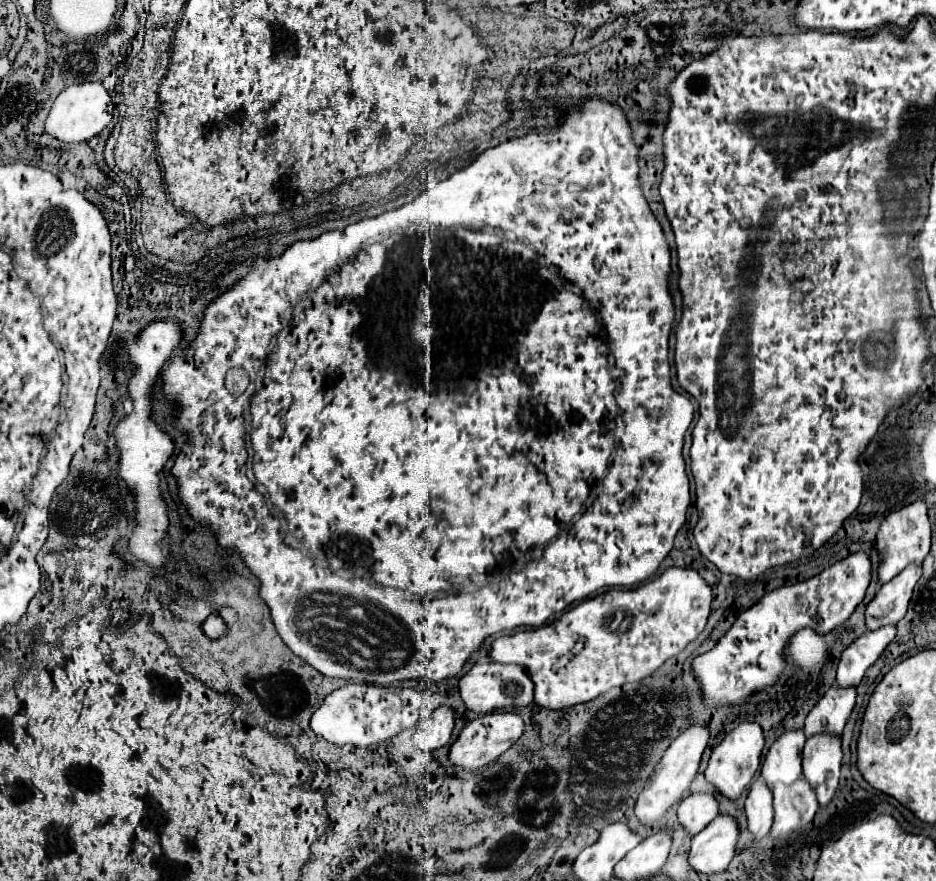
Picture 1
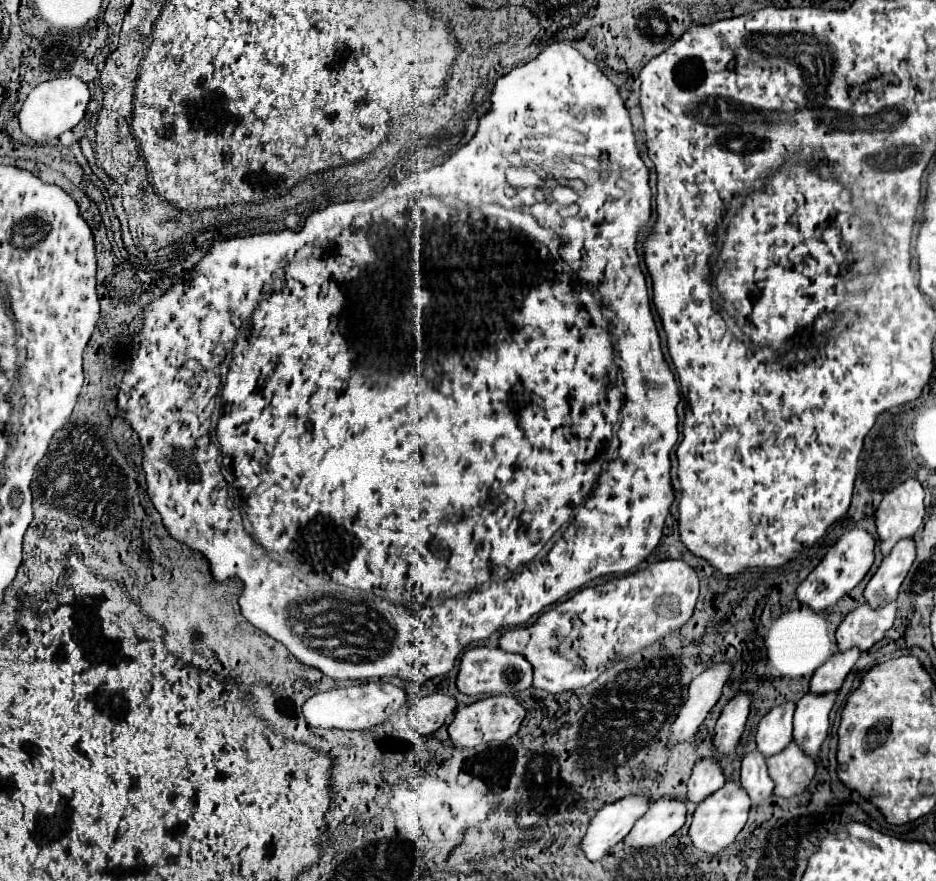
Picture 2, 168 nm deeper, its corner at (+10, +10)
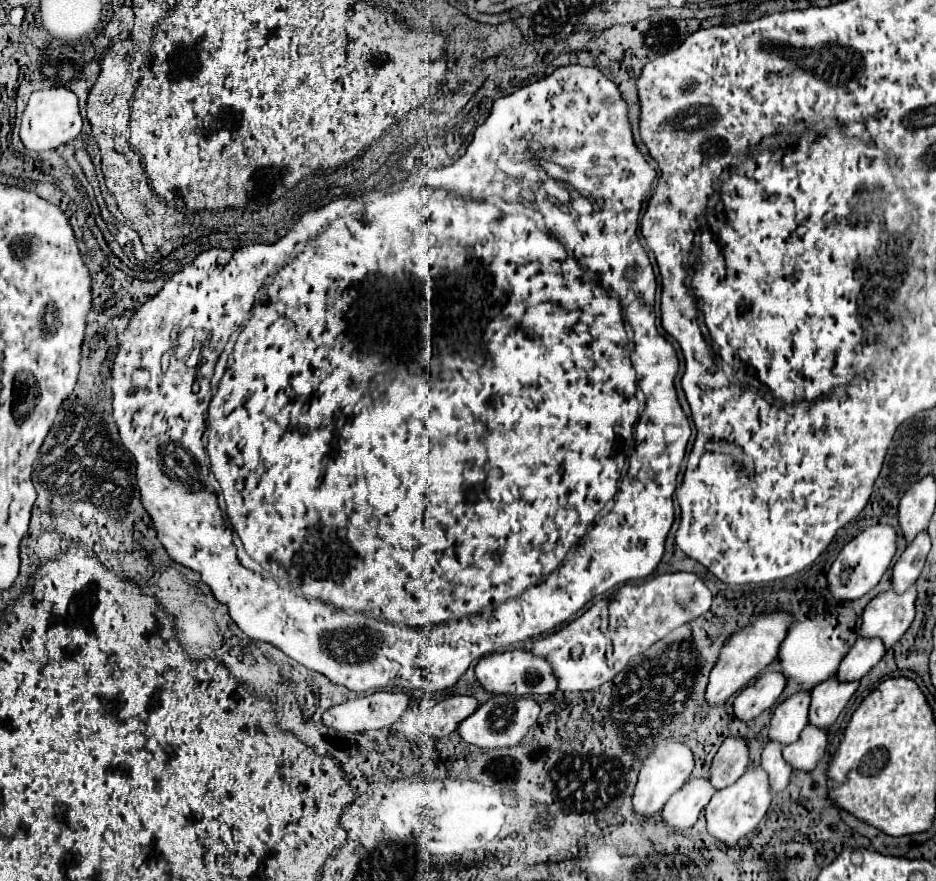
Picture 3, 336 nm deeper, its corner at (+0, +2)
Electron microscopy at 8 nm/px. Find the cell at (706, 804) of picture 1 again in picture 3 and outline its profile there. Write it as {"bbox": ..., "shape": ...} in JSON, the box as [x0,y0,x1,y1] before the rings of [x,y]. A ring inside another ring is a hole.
{"bbox":[710,737,748,789],"shape":[[[728,737],[710,767],[710,783],[714,789],[722,789],[732,785],[740,775],[744,775],[748,767],[748,749],[742,737]]]}

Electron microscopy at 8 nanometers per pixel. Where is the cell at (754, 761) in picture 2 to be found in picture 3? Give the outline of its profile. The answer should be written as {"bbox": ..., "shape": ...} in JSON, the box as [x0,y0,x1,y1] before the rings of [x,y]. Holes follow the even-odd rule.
{"bbox":[760,743,792,795],"shape":[[[768,743],[762,751],[762,763],[760,767],[764,767],[764,771],[768,773],[768,783],[770,783],[770,793],[776,795],[780,791],[784,791],[790,783],[790,775],[792,775],[792,767],[782,759],[782,747],[776,743]]]}

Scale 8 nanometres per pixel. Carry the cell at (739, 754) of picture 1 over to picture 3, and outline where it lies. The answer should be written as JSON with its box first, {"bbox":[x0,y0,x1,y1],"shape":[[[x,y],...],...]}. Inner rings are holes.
{"bbox":[734,673,786,721],"shape":[[[764,673],[754,685],[746,687],[736,699],[734,699],[734,715],[740,721],[752,721],[762,711],[770,709],[776,699],[780,697],[786,681],[782,673]]]}

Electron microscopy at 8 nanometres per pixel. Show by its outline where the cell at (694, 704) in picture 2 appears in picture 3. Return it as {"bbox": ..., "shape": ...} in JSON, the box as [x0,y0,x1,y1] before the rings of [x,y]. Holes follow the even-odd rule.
{"bbox":[706,613,790,707],"shape":[[[770,613],[770,615],[760,615],[752,625],[736,631],[728,643],[724,643],[724,649],[714,665],[714,669],[710,671],[710,681],[708,681],[708,689],[706,689],[706,703],[710,707],[718,707],[724,705],[728,697],[732,697],[736,691],[748,687],[748,683],[760,673],[764,671],[764,667],[768,663],[772,663],[778,655],[778,647],[786,637],[790,625],[790,615],[788,613]]]}

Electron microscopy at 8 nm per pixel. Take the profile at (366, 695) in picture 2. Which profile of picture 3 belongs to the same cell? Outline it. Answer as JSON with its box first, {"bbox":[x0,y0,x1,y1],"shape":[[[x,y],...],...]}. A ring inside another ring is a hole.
{"bbox":[322,691,408,733],"shape":[[[376,691],[372,695],[352,699],[330,707],[322,721],[340,733],[364,733],[396,723],[408,709],[408,695],[394,691]]]}

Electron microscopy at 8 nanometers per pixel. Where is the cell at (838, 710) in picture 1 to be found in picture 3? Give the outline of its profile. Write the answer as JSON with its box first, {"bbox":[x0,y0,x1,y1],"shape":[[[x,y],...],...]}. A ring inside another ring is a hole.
{"bbox":[836,637,886,683],"shape":[[[858,637],[854,647],[840,663],[836,677],[846,683],[860,681],[884,657],[884,653],[886,653],[886,647],[880,645],[880,641],[864,641],[862,637]]]}

